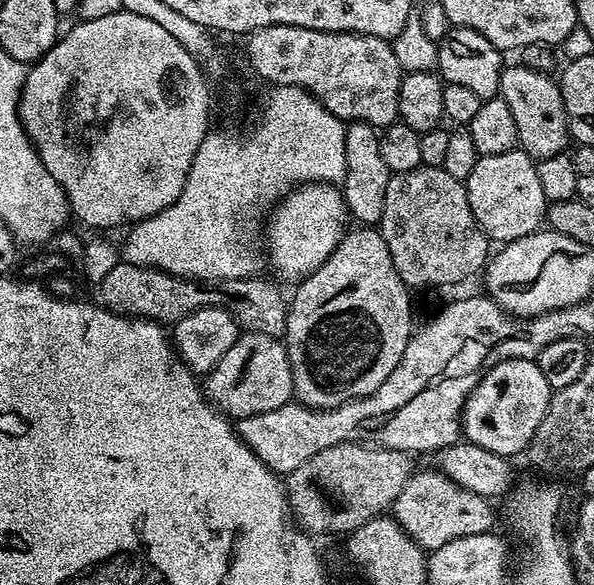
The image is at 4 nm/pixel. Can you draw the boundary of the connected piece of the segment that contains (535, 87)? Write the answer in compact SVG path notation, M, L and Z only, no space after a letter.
M508 65L499 81L498 97L503 98L505 104L509 104L509 112L513 112L519 146L536 160L557 157L568 149L569 119L561 100L559 83L551 76L538 68L530 70L527 66Z

